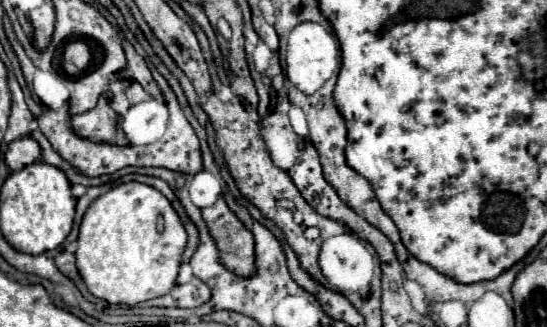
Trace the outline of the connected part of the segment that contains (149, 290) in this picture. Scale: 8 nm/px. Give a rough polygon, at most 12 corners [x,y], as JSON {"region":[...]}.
{"region":[[157,188],[89,206],[87,290],[135,306],[175,286],[187,232]]}

